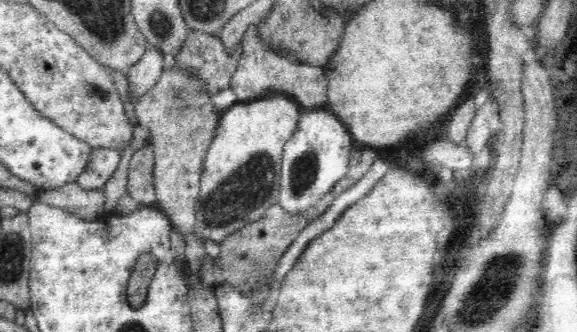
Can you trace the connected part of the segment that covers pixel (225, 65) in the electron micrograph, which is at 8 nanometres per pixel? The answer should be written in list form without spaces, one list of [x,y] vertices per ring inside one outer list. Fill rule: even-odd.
[[[189,30],[182,47],[177,56],[166,57],[165,69],[168,67],[177,67],[187,73],[193,73],[198,79],[202,79],[206,86],[206,94],[213,96],[219,91],[230,87],[232,74],[236,71],[236,63],[239,61],[242,53],[242,43],[238,44],[229,54],[224,48],[224,43],[219,36],[213,36],[208,33]]]

